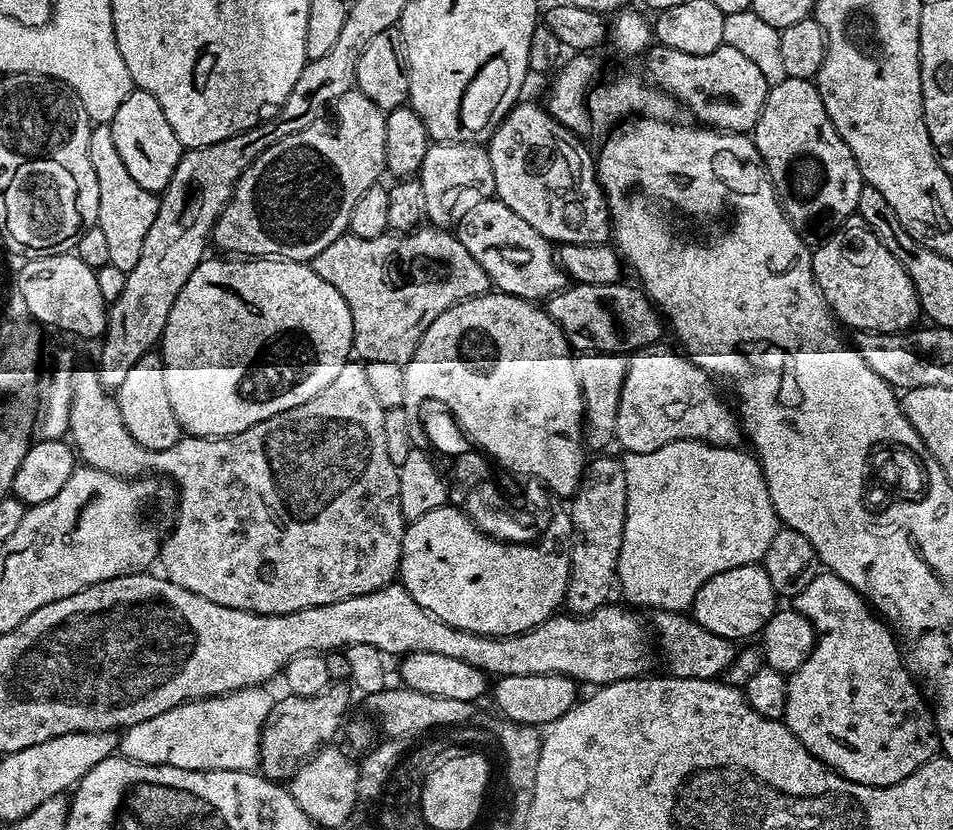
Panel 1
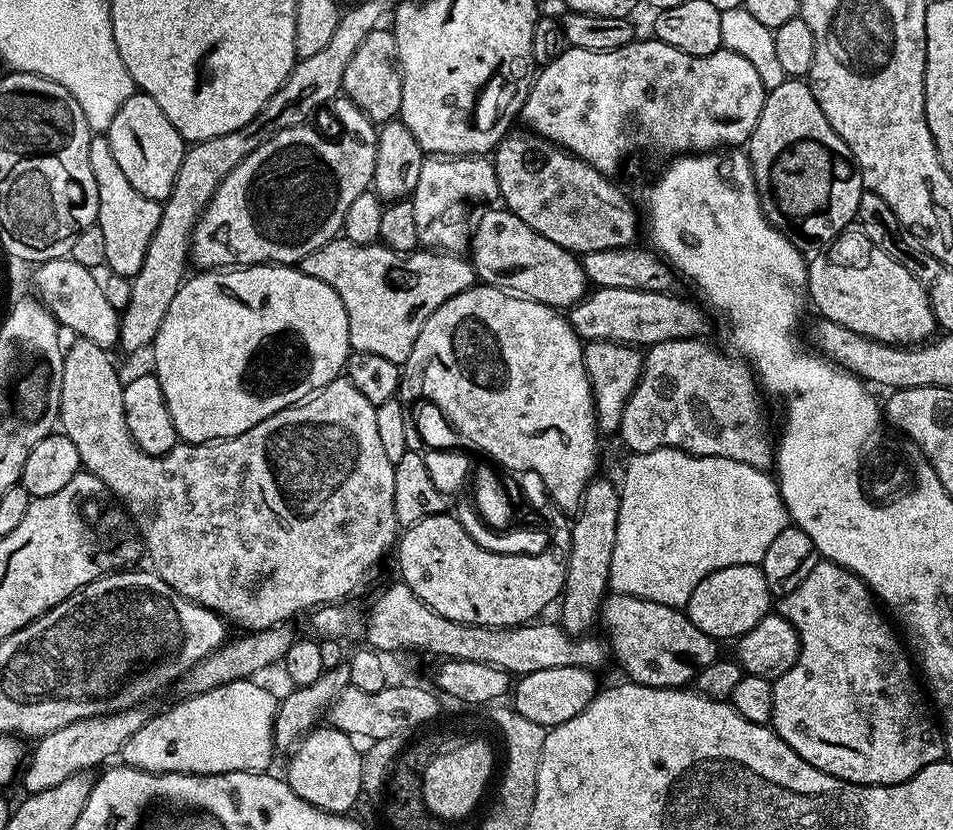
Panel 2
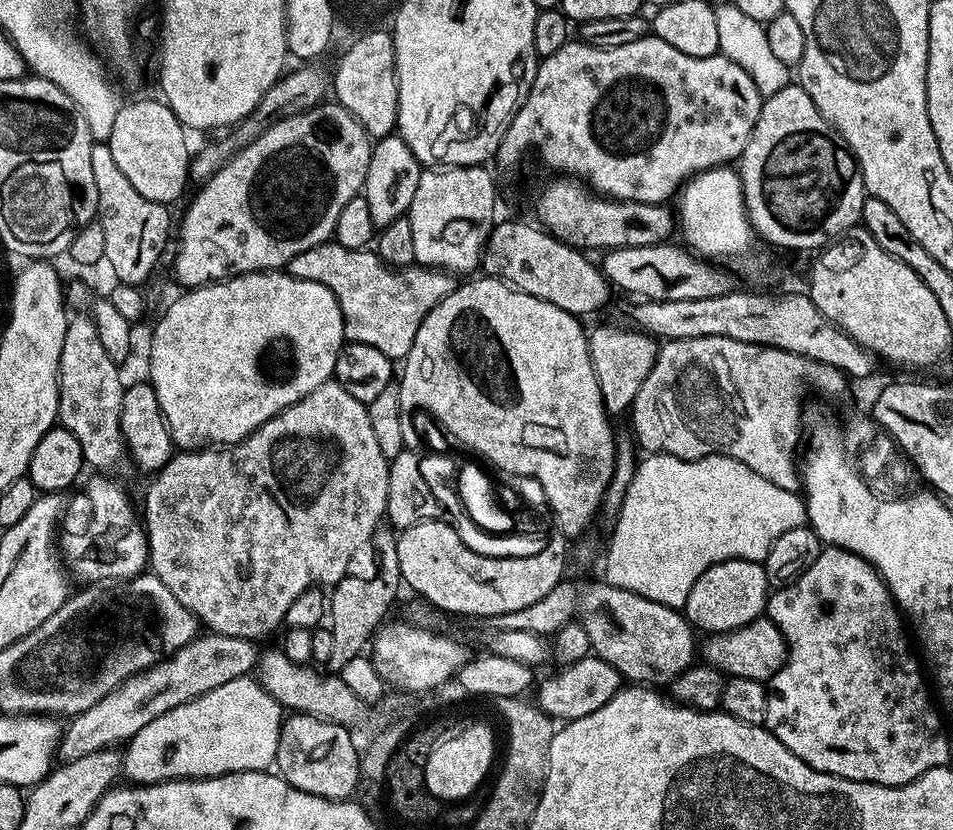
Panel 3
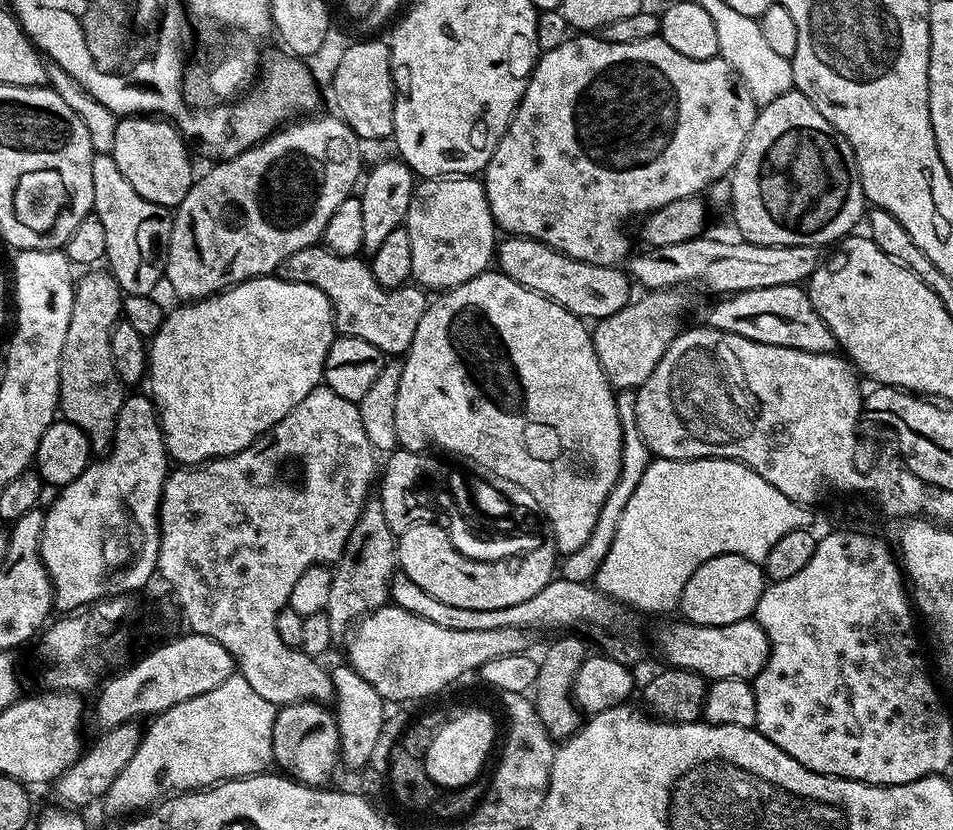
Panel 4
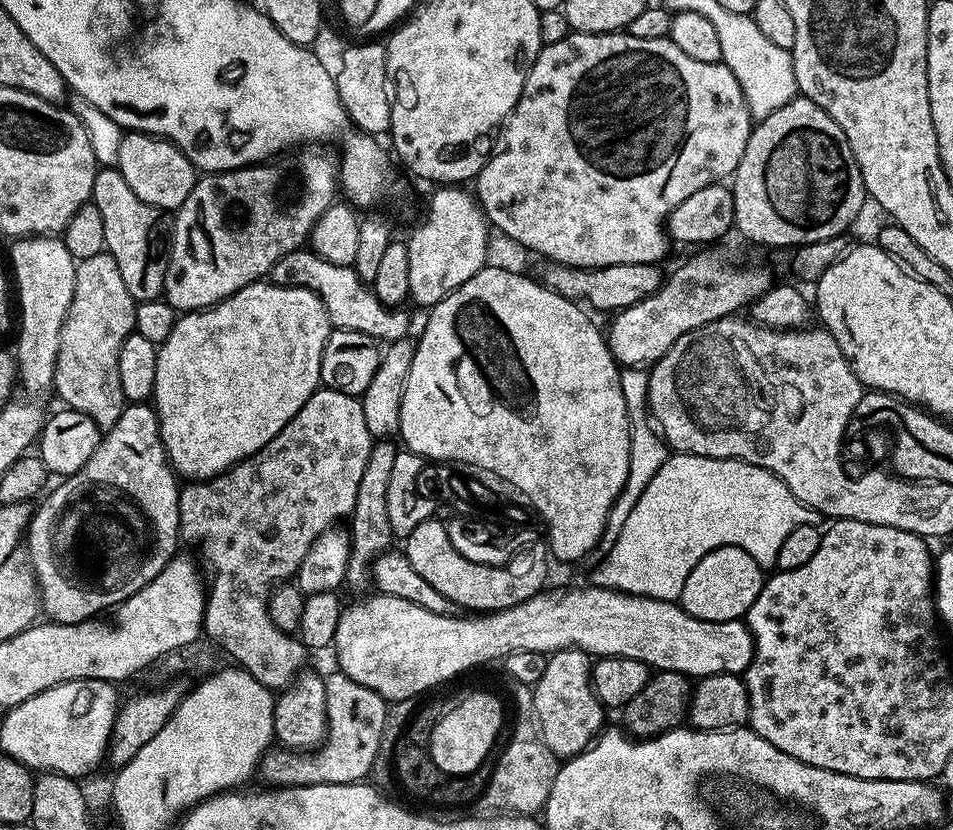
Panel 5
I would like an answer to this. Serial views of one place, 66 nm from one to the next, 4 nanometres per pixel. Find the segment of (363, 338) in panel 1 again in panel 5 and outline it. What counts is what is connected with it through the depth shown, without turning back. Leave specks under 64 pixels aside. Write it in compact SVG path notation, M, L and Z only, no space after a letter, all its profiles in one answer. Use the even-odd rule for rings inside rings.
M301 246L290 254L281 256L270 273L271 283L289 288L308 288L324 303L328 323L333 329L358 331L377 342L391 342L409 335L408 316L404 310L383 304L365 281L360 279L355 267L338 266L326 262L318 253Z

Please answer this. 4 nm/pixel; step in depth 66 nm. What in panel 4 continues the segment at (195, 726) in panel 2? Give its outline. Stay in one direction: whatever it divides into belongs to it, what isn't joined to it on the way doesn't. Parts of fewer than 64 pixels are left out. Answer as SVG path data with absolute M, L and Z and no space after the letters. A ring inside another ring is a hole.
M233 674L230 678L226 678L226 682L222 682L222 686L214 686L214 690L210 690L206 694L198 694L186 702L178 702L172 708L167 708L165 712L155 717L149 723L152 724L149 728L145 727L143 729L140 745L134 750L134 758L130 758L130 762L126 762L126 770L122 770L122 774L118 774L118 778L114 778L114 782L108 788L108 793L102 798L102 805L104 804L104 808L108 812L132 812L128 814L136 814L141 810L153 807L153 805L165 799L169 794L203 790L226 780L236 780L239 776L258 776L267 773L270 765L273 763L272 739L274 738L274 722L276 721L277 711L277 705L266 702L266 698L260 697L250 687L250 682L246 682L246 678L239 674Z

